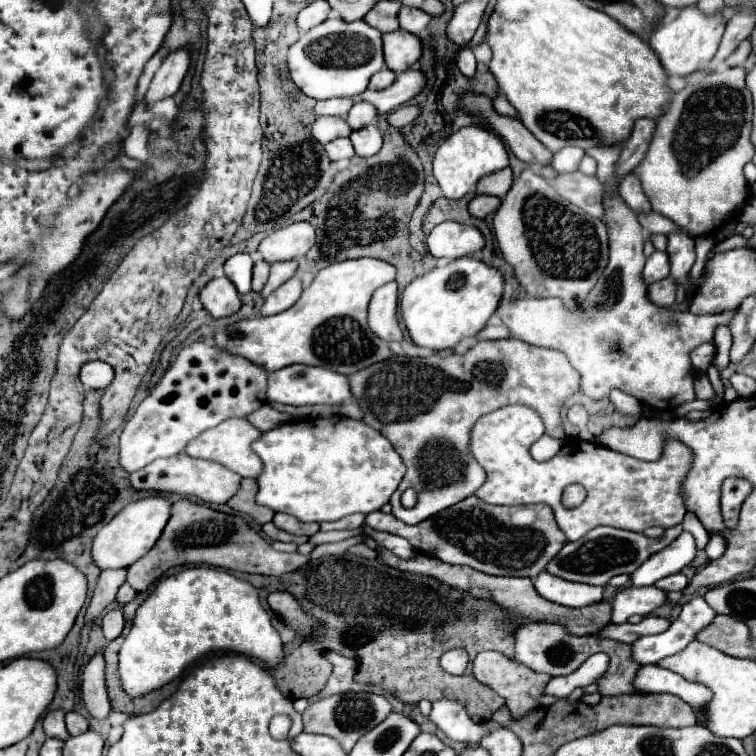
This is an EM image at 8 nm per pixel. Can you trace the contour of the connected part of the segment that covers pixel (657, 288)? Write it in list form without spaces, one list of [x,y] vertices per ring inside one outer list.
[[[671,276],[649,284],[649,298],[659,306],[675,304],[675,294],[677,294],[677,282]]]

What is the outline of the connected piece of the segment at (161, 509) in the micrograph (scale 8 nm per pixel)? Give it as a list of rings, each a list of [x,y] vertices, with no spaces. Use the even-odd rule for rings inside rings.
[[[161,494],[145,496],[127,504],[109,524],[105,524],[93,540],[93,560],[101,570],[107,568],[127,568],[145,556],[153,544],[159,540],[163,526],[169,522],[173,502]]]

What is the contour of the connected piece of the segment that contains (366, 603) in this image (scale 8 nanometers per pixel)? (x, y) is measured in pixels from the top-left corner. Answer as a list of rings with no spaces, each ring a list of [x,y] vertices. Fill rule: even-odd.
[[[353,554],[323,556],[317,564],[305,564],[305,570],[285,574],[283,578],[241,572],[235,572],[235,576],[249,580],[255,588],[265,592],[279,588],[291,592],[303,610],[327,624],[327,632],[319,640],[281,634],[285,658],[283,668],[277,670],[277,686],[291,700],[311,698],[323,690],[332,673],[324,654],[333,650],[345,658],[363,662],[357,668],[355,682],[381,686],[403,704],[419,704],[423,698],[429,702],[459,698],[469,718],[475,722],[487,722],[491,714],[505,704],[495,690],[481,684],[471,672],[473,658],[483,650],[497,650],[513,658],[513,628],[505,610],[497,604],[477,600],[467,592],[461,598],[459,590],[435,578],[399,572],[379,560]],[[451,648],[465,648],[469,652],[469,668],[463,676],[447,674],[439,666],[441,654]]]

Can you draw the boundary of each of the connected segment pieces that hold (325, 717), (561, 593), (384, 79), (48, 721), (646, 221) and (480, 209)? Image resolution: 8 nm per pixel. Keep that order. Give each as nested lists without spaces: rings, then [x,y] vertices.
[[[347,692],[347,694],[323,698],[323,700],[309,704],[309,708],[303,712],[303,724],[305,724],[305,732],[331,736],[337,742],[341,742],[345,752],[351,752],[355,742],[363,734],[367,734],[371,728],[375,728],[379,722],[383,722],[387,714],[391,714],[391,704],[383,696],[367,694],[367,692],[359,692],[359,694]]]
[[[541,572],[533,580],[533,586],[545,600],[551,600],[567,608],[583,608],[589,604],[597,604],[601,602],[601,594],[603,594],[603,588],[599,586],[567,582],[563,578],[551,576],[549,572]]]
[[[383,68],[375,76],[371,76],[369,90],[385,90],[387,86],[391,86],[391,82],[395,82],[395,72],[391,72],[389,68]]]
[[[63,710],[49,712],[43,720],[43,728],[45,728],[45,734],[51,738],[59,738],[59,740],[69,738],[69,732],[65,728],[65,712]]]
[[[651,212],[647,216],[641,216],[639,222],[651,234],[665,234],[665,236],[669,236],[669,232],[685,232],[683,228],[675,226],[675,222],[671,222],[669,218],[665,218],[661,214],[655,214],[655,212]]]
[[[475,196],[469,202],[469,214],[475,218],[487,218],[499,208],[501,200],[497,196]]]

